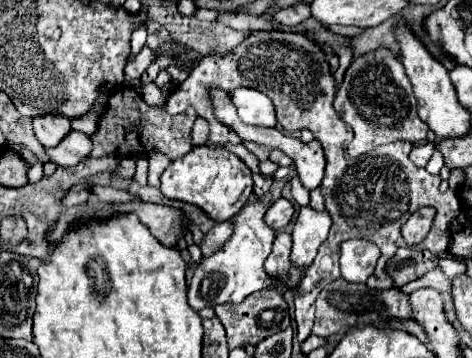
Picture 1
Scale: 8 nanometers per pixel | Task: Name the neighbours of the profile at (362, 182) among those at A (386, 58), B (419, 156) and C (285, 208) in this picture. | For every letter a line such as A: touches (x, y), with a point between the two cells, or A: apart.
A: touches (349, 126)
B: touches (412, 161)
C: apart

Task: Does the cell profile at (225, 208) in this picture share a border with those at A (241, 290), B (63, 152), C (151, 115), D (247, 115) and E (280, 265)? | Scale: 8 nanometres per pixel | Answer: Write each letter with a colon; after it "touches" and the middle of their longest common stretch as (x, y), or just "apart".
A: touches (239, 212)
B: apart
C: touches (183, 155)
D: apart
E: apart

